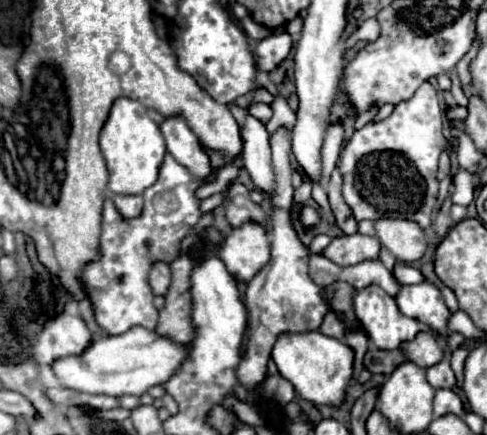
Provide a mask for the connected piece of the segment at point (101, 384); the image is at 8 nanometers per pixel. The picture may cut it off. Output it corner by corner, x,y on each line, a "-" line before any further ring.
134,326
126,334
94,338
90,346
78,356
66,356
52,362
52,370
62,386
88,392
88,394
108,394
108,396
142,396
156,384
168,382
182,366
188,356
190,344
178,344
154,330

